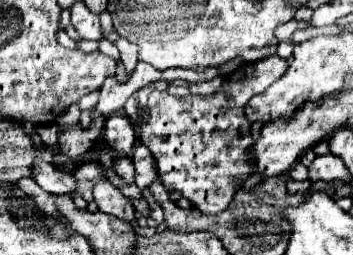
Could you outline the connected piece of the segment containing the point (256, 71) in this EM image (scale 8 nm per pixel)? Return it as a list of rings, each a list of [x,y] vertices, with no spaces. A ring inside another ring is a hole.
[[[278,55],[246,63],[230,73],[222,87],[208,97],[190,95],[174,97],[166,91],[152,91],[148,97],[148,121],[138,123],[140,143],[144,143],[158,169],[158,177],[166,189],[180,191],[196,209],[216,215],[228,207],[232,195],[248,173],[244,153],[252,147],[250,125],[240,125],[240,111],[258,93],[264,93],[286,71],[286,61]]]

